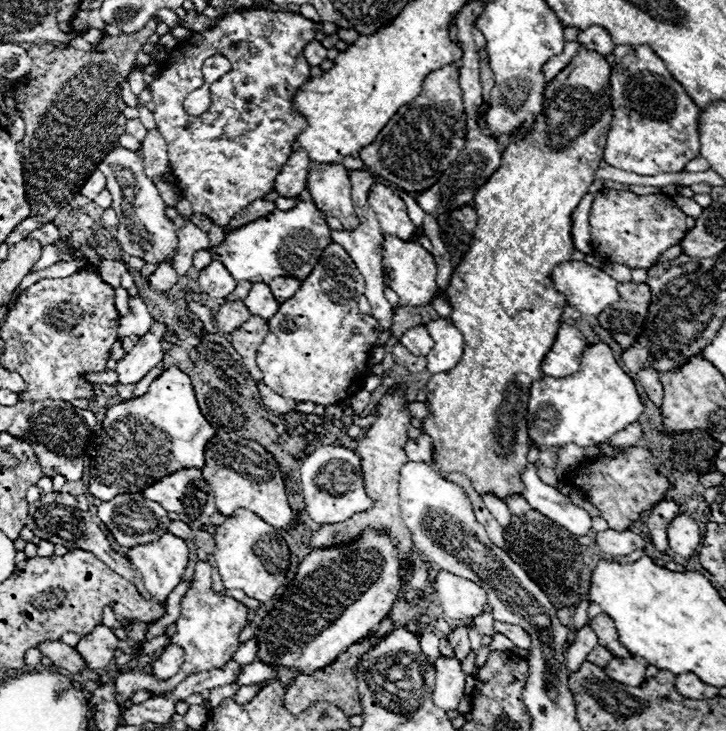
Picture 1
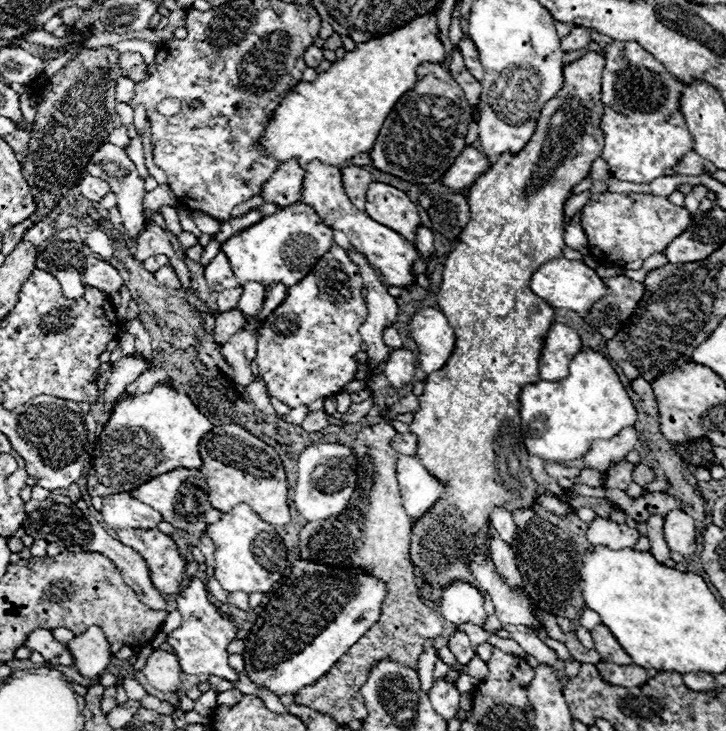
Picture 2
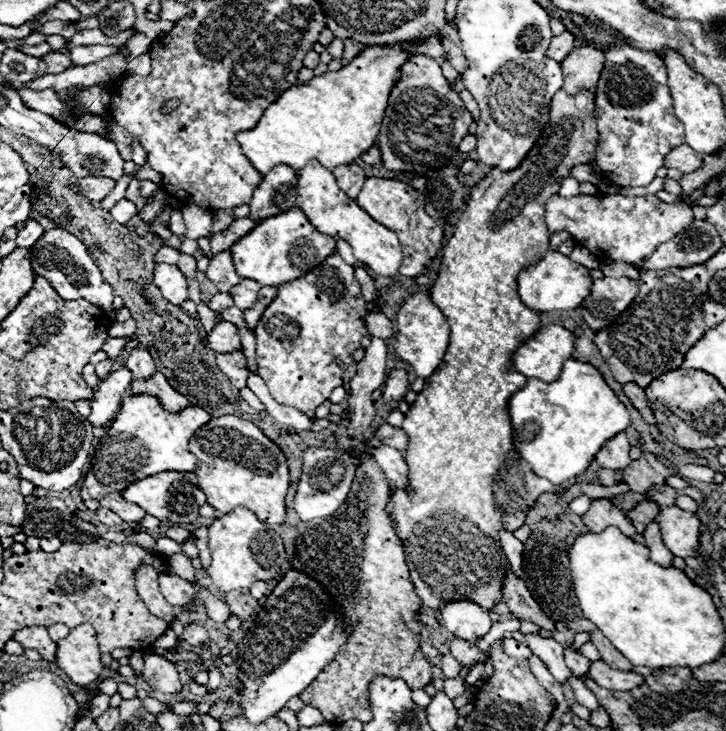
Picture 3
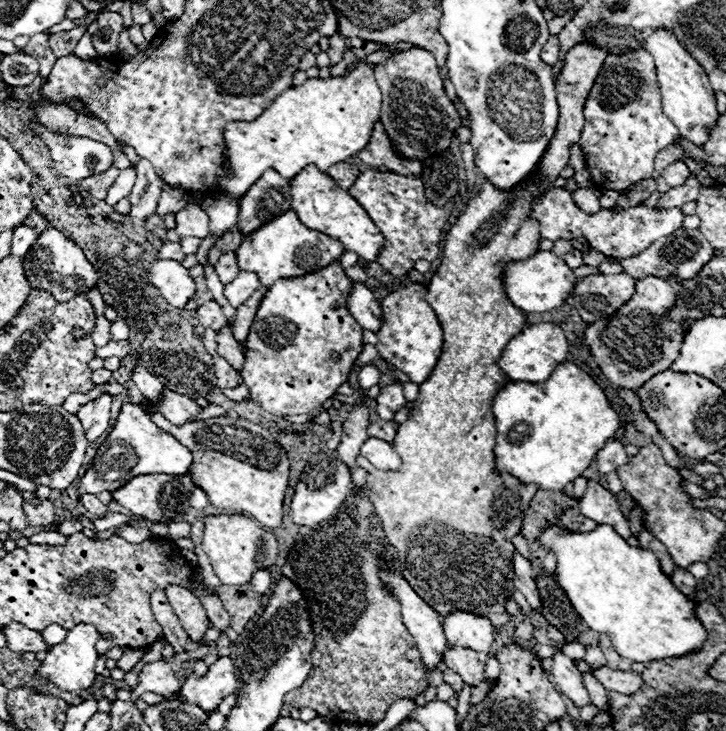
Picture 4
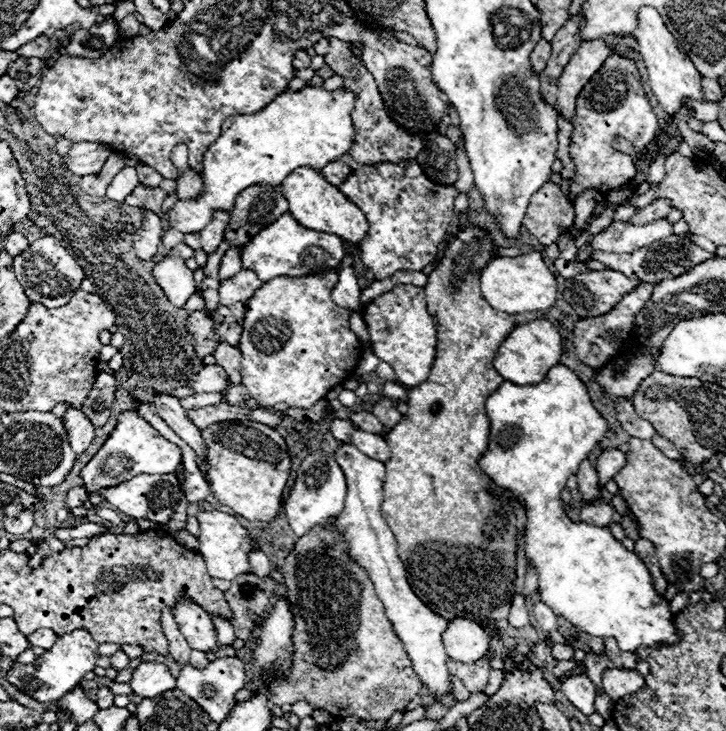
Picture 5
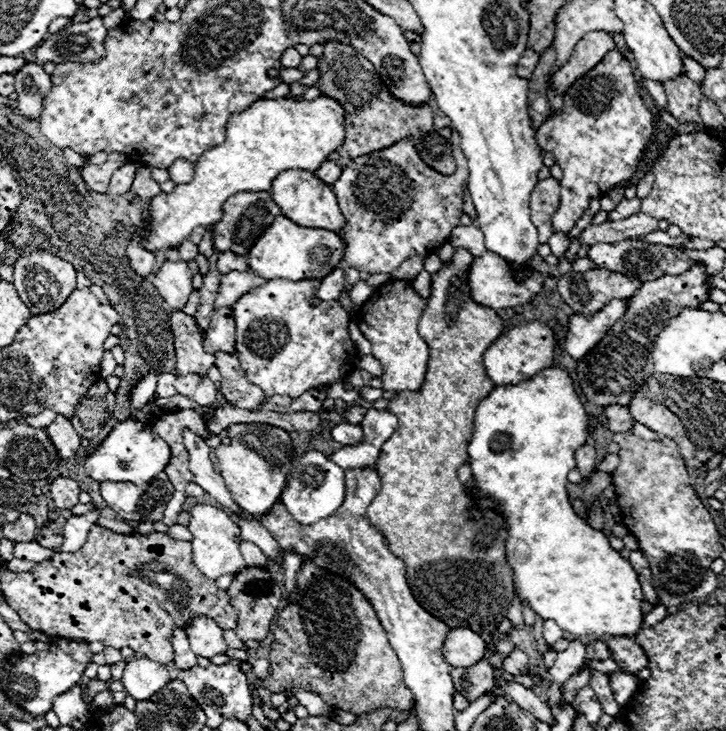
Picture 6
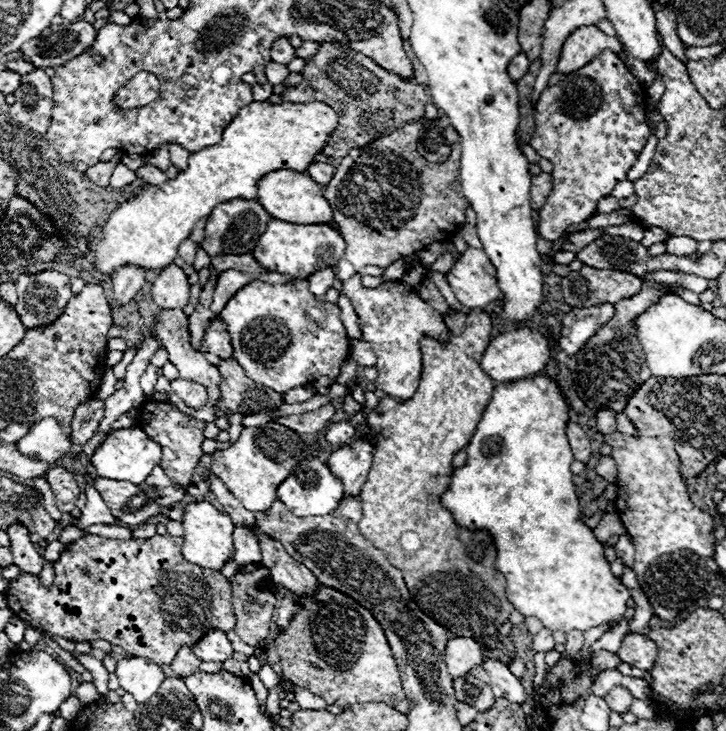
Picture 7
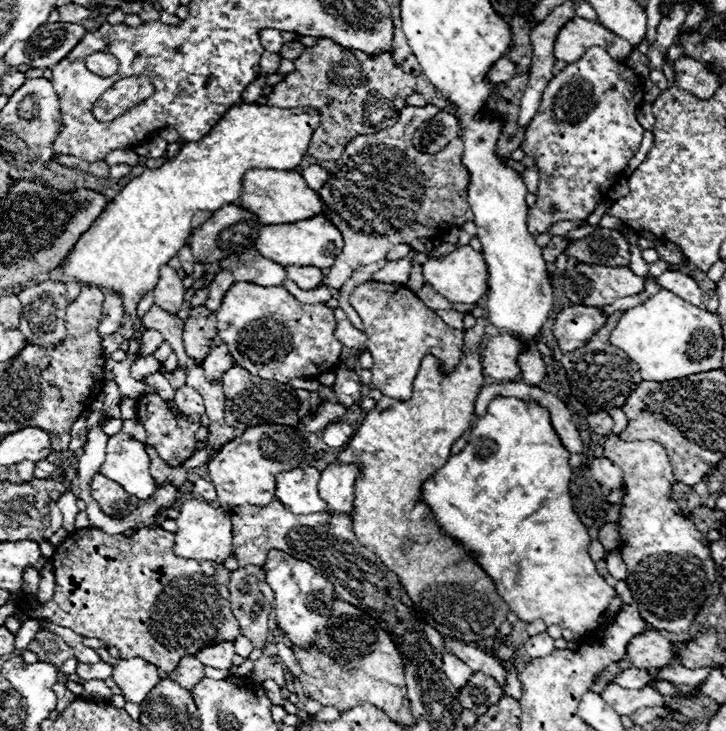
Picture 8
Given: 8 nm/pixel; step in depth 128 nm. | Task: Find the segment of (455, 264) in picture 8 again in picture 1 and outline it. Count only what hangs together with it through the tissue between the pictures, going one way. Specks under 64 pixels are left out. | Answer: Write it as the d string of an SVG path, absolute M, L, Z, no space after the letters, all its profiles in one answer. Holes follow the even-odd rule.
M570 260L570 262L560 264L552 272L552 282L554 282L554 286L556 286L556 290L560 294L566 294L568 304L574 306L576 310L580 310L586 316L598 316L604 308L608 308L610 304L620 300L618 282L612 276L608 276L604 270L594 268L594 266L586 264L586 262L572 262Z

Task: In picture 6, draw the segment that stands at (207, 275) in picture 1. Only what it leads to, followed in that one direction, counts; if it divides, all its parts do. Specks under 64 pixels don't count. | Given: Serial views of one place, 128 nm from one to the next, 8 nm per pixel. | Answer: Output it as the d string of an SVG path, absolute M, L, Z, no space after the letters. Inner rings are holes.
M220 254L218 256L218 272L220 274L228 274L232 270L250 270L250 266L246 264L246 258L238 256L238 254Z

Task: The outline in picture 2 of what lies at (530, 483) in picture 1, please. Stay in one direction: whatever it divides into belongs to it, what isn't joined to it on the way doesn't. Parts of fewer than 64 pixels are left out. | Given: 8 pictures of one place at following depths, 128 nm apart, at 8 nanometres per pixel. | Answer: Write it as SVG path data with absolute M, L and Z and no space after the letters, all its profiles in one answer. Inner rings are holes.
M540 494L540 496L536 496L534 504L542 506L546 512L558 514L558 516L568 516L570 512L574 512L574 508L572 508L570 504L566 504L564 500L560 500L560 498L556 498L556 496L550 496L550 494Z

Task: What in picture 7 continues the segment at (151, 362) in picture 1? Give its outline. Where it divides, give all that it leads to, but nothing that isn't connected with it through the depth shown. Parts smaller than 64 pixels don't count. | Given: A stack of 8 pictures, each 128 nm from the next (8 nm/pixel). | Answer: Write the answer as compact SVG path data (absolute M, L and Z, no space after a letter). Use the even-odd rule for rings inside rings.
M44 418L32 426L32 430L18 440L18 450L22 454L34 454L46 462L60 460L72 446L72 440L66 438L60 430L56 418Z

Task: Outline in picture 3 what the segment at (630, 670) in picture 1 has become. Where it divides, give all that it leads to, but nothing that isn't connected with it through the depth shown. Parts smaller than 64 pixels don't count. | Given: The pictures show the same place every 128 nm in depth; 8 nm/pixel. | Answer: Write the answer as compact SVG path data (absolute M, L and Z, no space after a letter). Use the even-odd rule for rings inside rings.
M596 660L590 662L588 674L594 678L594 682L602 688L610 688L610 690L632 690L636 686L644 684L644 676L636 674L636 672L624 672L624 670L614 670L610 666L606 666L606 662Z

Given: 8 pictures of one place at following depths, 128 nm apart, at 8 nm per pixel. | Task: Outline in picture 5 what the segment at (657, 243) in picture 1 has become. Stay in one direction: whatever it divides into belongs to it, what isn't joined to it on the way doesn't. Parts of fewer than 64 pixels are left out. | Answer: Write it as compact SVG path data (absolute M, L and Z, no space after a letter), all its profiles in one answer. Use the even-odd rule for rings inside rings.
M546 182L546 186L530 198L524 226L540 244L550 246L562 234L570 232L574 218L574 204L562 194L560 186ZM666 218L648 222L648 224L628 224L622 220L612 222L606 230L596 234L596 244L594 250L604 250L604 252L616 252L616 254L630 254L642 246L648 246L660 238L672 236L672 222Z

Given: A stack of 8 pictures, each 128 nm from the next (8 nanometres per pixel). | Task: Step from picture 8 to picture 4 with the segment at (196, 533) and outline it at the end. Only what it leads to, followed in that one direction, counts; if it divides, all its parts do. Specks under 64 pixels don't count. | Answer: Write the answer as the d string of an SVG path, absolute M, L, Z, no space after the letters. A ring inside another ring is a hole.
M220 514L204 518L202 548L210 558L214 574L226 586L242 586L252 580L254 570L274 566L278 558L278 540L272 532L266 532L256 520L242 514Z

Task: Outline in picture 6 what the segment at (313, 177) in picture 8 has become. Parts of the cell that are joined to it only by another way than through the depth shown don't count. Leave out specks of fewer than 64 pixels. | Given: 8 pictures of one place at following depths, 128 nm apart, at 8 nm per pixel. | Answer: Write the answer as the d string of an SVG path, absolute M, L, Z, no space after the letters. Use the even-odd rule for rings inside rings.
M322 162L322 166L314 172L322 182L326 182L326 184L330 184L332 186L332 182L334 180L338 180L340 178L340 174L342 174L342 166L338 166L336 162Z

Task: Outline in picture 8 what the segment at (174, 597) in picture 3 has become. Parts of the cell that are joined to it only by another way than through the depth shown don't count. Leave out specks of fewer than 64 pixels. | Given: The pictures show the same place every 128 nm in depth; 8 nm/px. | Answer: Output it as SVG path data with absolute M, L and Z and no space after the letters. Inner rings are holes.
M218 642L214 646L208 646L204 650L200 650L196 654L196 658L204 664L204 666L212 666L212 668L230 668L232 666L232 658L234 658L234 644L232 642Z

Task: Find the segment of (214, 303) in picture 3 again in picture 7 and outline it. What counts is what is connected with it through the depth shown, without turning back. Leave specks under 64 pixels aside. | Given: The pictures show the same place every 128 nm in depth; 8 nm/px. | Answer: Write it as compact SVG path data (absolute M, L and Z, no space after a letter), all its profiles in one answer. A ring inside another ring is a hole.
M164 310L160 316L158 316L158 322L156 326L158 328L158 336L160 340L164 342L166 350L168 350L168 356L170 356L170 362L176 366L176 370L180 372L180 378L190 378L194 382L202 382L202 386L208 388L208 394L210 394L210 402L202 408L202 410L192 410L192 416L198 418L198 420L204 420L204 422L210 422L210 420L216 420L216 412L218 412L218 406L216 406L216 400L220 398L220 372L214 364L210 364L202 352L198 352L192 344L190 344L190 332L188 332L188 316L182 312L182 310Z

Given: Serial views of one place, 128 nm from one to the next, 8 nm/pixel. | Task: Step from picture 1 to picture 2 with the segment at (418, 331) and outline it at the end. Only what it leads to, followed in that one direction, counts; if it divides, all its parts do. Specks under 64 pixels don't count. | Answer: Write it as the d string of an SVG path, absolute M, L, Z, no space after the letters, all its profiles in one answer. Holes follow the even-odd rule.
M396 350L390 354L390 360L386 362L384 376L390 380L392 388L402 388L408 382L412 382L416 370L416 354L410 350Z

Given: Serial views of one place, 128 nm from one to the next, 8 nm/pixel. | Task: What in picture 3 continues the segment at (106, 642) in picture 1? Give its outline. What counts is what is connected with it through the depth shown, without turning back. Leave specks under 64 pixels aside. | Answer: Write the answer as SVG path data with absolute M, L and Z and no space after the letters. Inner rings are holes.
M82 624L70 630L68 638L58 642L56 664L70 676L74 684L86 686L100 678L102 652L92 624Z

